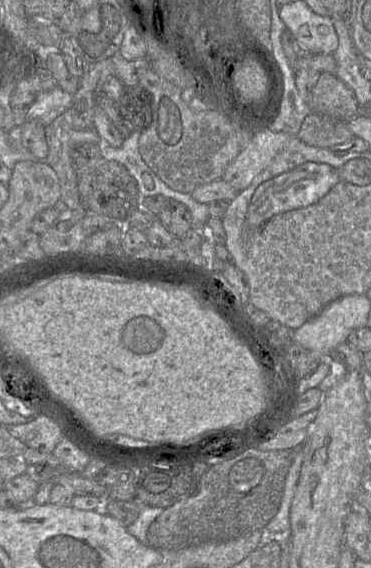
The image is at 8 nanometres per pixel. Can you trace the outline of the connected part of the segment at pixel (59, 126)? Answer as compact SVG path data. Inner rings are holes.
M72 107L57 116L45 126L48 155L44 160L55 171L60 184L60 205L74 211L84 211L81 207L77 176L71 160L71 148L79 143L100 143L101 139L94 126L88 126L79 113Z

